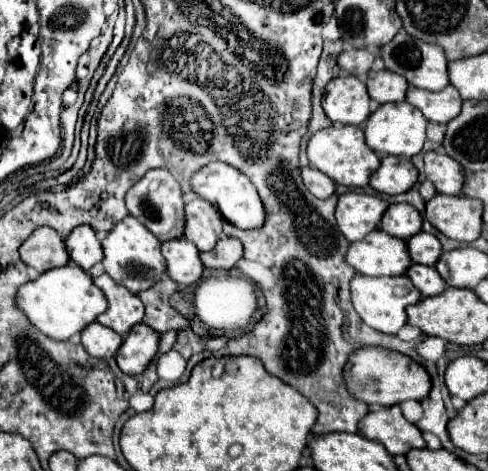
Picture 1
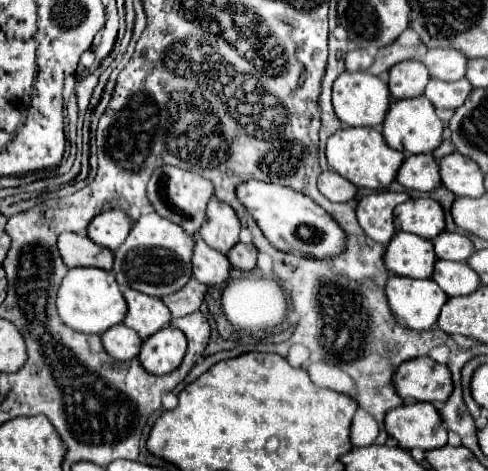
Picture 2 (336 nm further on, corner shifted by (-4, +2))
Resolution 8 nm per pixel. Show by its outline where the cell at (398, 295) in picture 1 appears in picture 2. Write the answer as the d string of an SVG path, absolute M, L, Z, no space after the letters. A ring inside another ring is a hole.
M392 276L388 278L386 294L392 312L412 330L430 330L442 306L448 302L448 294L444 294L432 278L416 280Z

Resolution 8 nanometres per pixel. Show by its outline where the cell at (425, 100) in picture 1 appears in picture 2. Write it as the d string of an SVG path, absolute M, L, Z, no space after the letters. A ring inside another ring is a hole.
M462 78L456 82L442 82L442 80L430 80L426 86L424 96L436 106L436 108L460 108L464 104L464 100L468 98L472 90L472 84Z

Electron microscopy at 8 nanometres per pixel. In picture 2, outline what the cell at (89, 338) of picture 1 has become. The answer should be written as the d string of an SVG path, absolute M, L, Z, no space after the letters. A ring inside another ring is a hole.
M116 324L102 334L102 344L114 360L132 360L140 354L142 338L132 328Z

